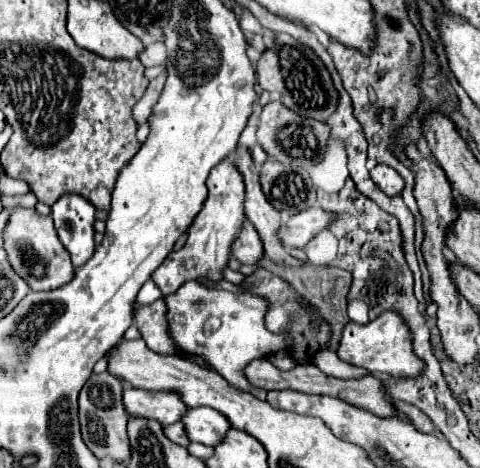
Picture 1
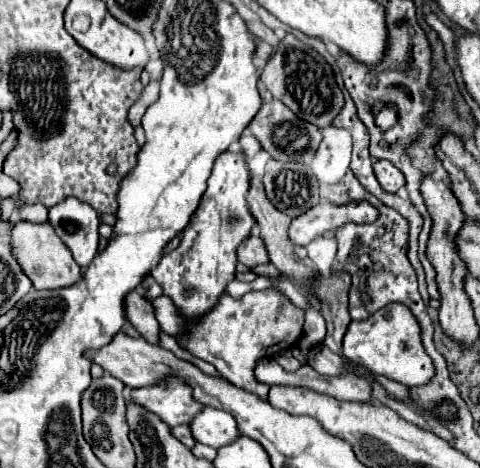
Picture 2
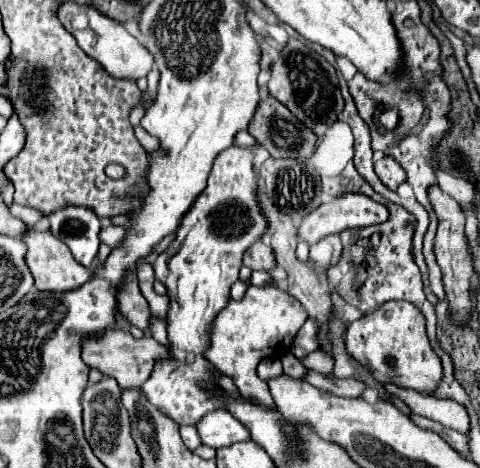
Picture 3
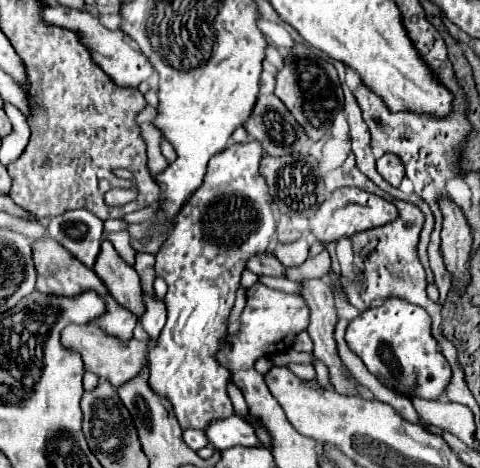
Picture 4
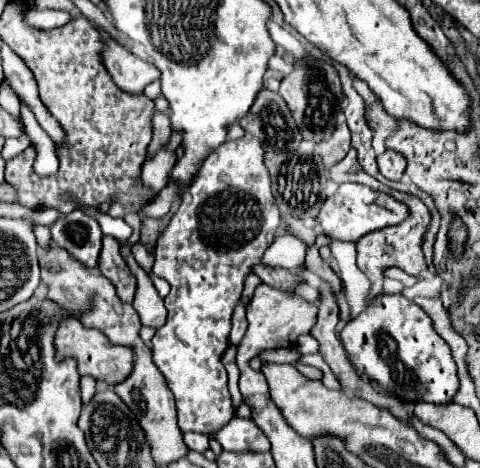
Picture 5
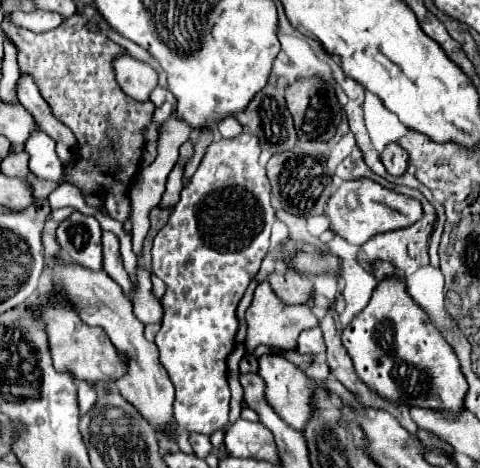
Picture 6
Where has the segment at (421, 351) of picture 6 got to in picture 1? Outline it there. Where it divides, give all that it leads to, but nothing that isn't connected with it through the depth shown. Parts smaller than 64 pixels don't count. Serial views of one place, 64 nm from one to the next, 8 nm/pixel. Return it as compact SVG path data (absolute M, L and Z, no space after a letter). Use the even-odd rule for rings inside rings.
M386 310L384 314L380 314L376 320L368 324L348 322L342 332L336 354L354 366L366 368L372 374L380 372L380 374L390 374L396 378L418 378L422 376L426 368L424 360L420 360L420 356L414 352L412 330L408 328L406 320L394 310Z

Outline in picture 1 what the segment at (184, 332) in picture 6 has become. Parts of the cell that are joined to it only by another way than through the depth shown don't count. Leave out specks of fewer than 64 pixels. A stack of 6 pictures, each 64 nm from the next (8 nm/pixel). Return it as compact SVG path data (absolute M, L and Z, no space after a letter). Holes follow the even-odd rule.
M224 158L224 162L216 164L206 180L208 184L208 198L202 206L202 210L196 214L192 226L188 228L188 240L186 244L174 252L168 254L164 264L156 268L152 274L152 280L162 290L164 296L174 294L184 282L188 280L210 280L220 282L224 280L224 268L230 262L230 248L242 230L246 222L244 214L244 176L236 168L236 164L230 158ZM126 388L124 406L128 416L154 418L164 426L180 422L182 416L188 412L188 404L184 404L184 400L172 390L148 392L148 390Z

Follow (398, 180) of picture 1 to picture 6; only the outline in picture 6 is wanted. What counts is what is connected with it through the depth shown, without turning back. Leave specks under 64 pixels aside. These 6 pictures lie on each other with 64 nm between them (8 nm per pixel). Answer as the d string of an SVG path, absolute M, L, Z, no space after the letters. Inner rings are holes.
M388 144L380 156L382 156L382 162L384 162L386 170L392 176L400 176L400 174L406 172L406 168L408 168L408 152L402 146Z

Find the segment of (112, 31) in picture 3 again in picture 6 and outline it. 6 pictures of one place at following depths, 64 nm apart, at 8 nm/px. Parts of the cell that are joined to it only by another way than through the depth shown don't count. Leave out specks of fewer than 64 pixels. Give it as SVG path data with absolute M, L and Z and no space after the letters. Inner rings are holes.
M16 10L16 12L10 12L8 20L12 24L28 28L32 32L46 32L46 30L56 28L62 22L62 16L54 14L54 12L44 12L44 10L34 10L34 12ZM122 56L114 64L116 82L120 88L138 102L150 100L150 92L158 86L158 72L144 62L138 62L130 56Z

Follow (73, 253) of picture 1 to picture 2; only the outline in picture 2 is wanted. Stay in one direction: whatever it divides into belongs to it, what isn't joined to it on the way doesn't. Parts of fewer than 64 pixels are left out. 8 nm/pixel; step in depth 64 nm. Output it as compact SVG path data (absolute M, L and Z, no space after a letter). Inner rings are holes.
M64 200L48 212L48 222L70 248L80 268L88 268L98 254L98 212L80 200Z

